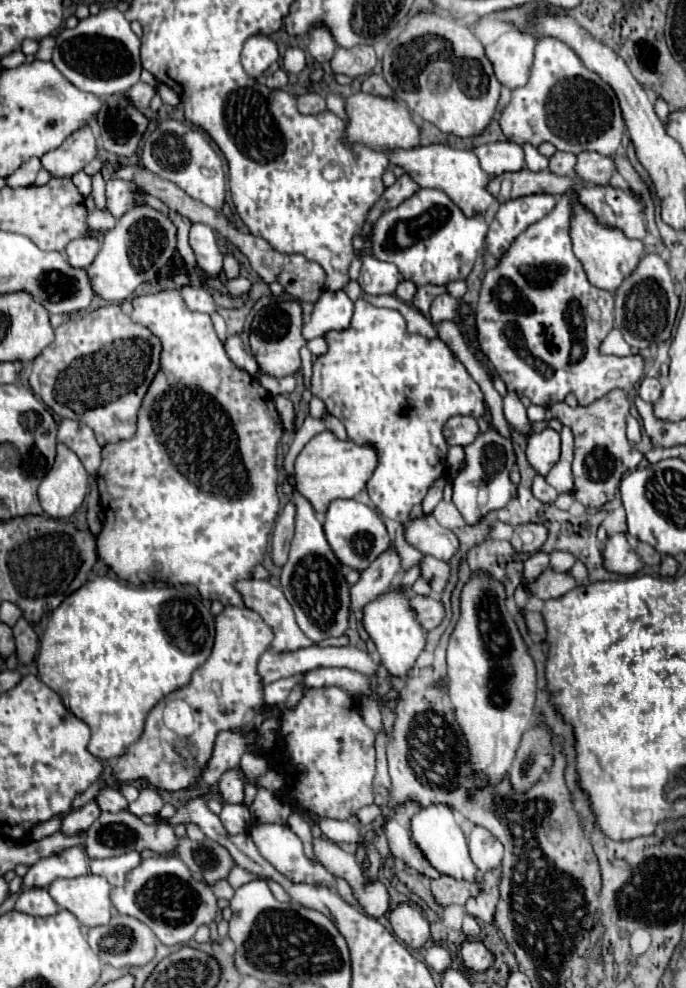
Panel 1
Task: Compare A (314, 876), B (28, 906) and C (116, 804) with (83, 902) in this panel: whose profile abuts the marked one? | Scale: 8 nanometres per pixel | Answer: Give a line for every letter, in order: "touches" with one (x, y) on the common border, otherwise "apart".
A: apart
B: touches (52, 898)
C: apart

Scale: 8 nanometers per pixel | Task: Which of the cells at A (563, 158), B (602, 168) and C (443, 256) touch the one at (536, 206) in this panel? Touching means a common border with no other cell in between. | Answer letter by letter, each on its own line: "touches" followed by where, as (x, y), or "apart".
A: apart
B: apart
C: touches (485, 234)

